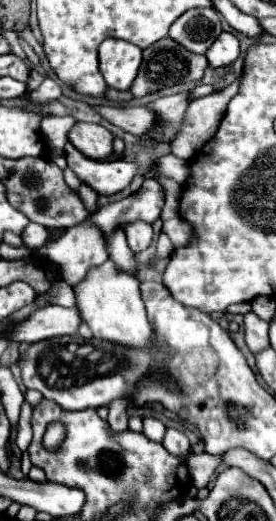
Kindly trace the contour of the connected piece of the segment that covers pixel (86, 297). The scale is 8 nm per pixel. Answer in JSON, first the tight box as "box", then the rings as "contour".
{"box":[74,261,154,351],"contour":[[[106,261],[104,265],[92,269],[86,275],[86,279],[80,285],[76,285],[74,289],[76,307],[80,309],[82,321],[88,323],[94,337],[110,343],[118,343],[122,347],[140,349],[140,351],[148,351],[154,347],[152,345],[154,331],[146,317],[146,309],[144,309],[138,285],[140,281],[136,277],[116,271],[112,261]]]}

